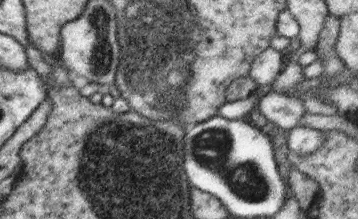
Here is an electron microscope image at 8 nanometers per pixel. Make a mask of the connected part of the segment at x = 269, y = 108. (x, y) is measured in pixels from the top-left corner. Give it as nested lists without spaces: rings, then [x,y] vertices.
[[[268,91],[257,101],[257,104],[258,111],[266,117],[267,121],[286,130],[300,126],[300,119],[308,112],[302,99],[274,91]]]

